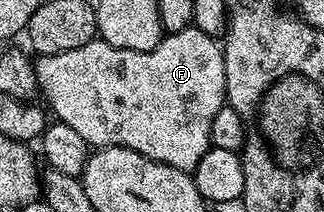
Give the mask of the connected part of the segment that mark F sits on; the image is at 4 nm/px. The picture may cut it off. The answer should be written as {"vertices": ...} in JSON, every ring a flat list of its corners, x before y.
{"vertices":[[188,27,174,35,166,34,159,45,150,51,132,51,131,49,119,49,111,45,106,39,100,37,93,39,87,45,79,45,79,49,71,49,68,53,55,53,54,55,42,55,36,60,37,86,40,94,45,95,44,102,48,110,55,114,56,122,71,125,83,137,83,141,89,143,90,148,100,149,102,147,126,147,143,157,153,159,163,165,171,165,180,171,192,173,199,165,203,153,210,149,211,121,215,113,219,113,221,107,226,106,225,98,225,52,222,44,214,36,203,33,197,27]]}

